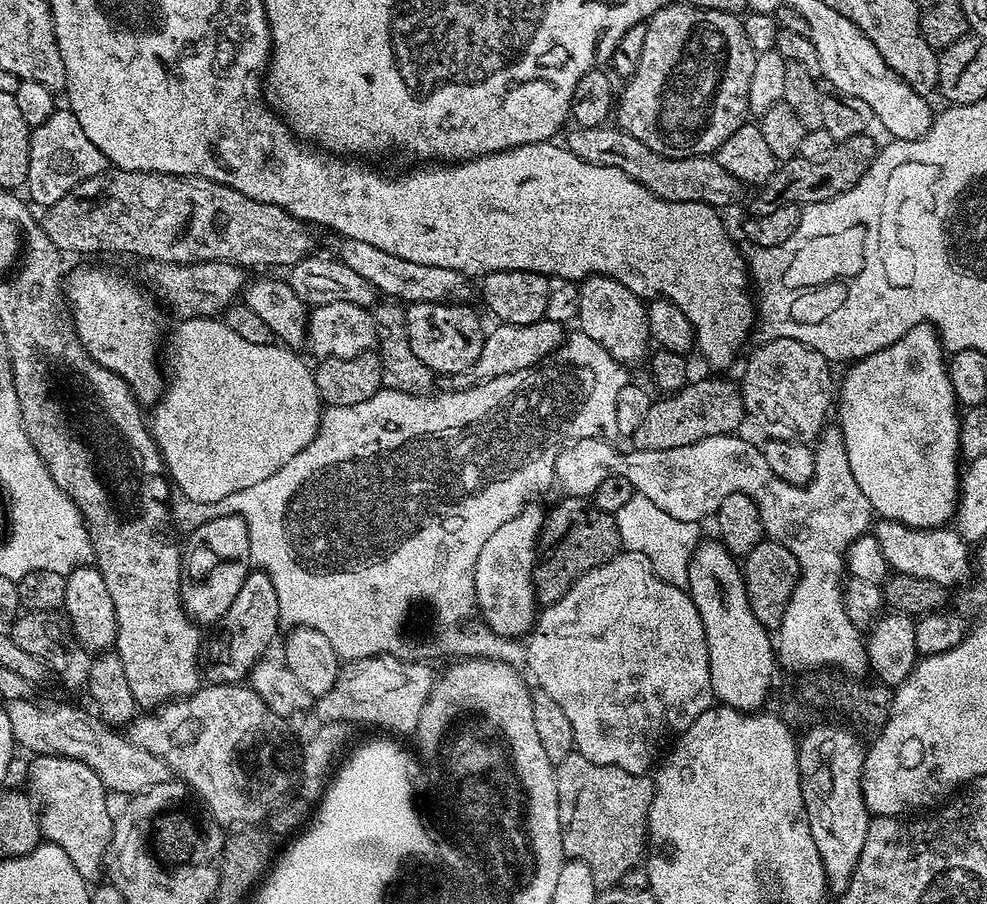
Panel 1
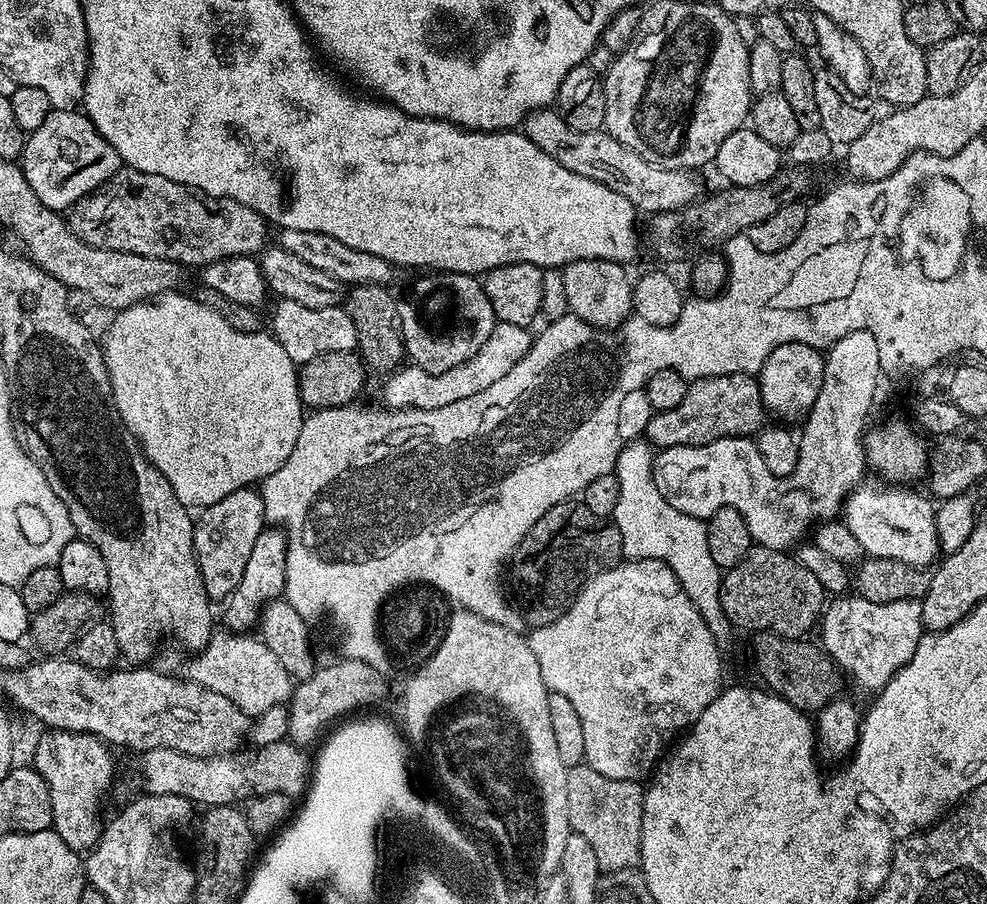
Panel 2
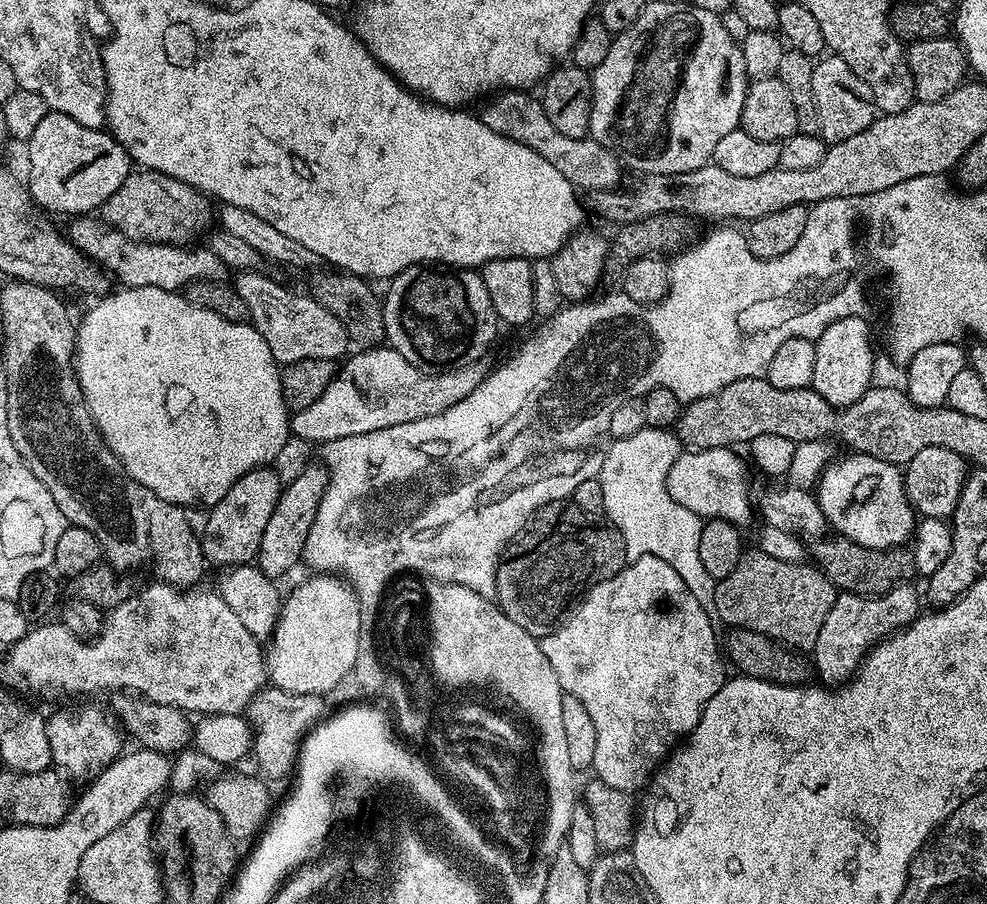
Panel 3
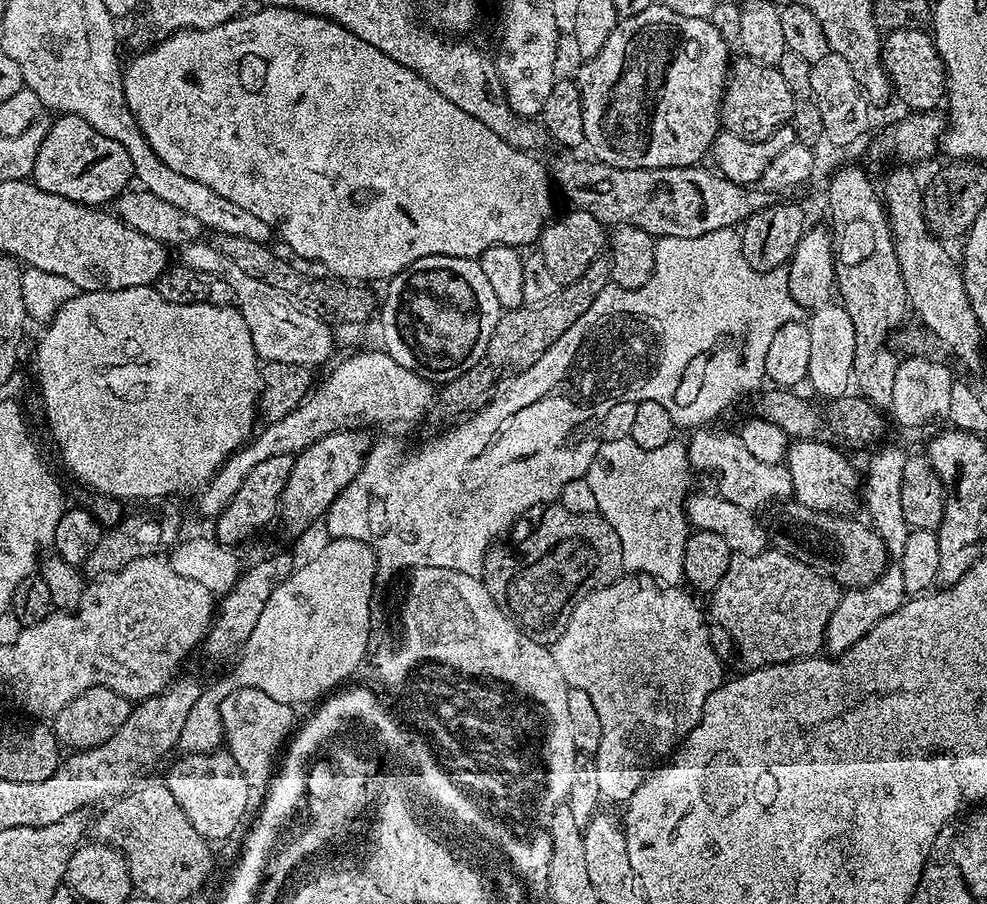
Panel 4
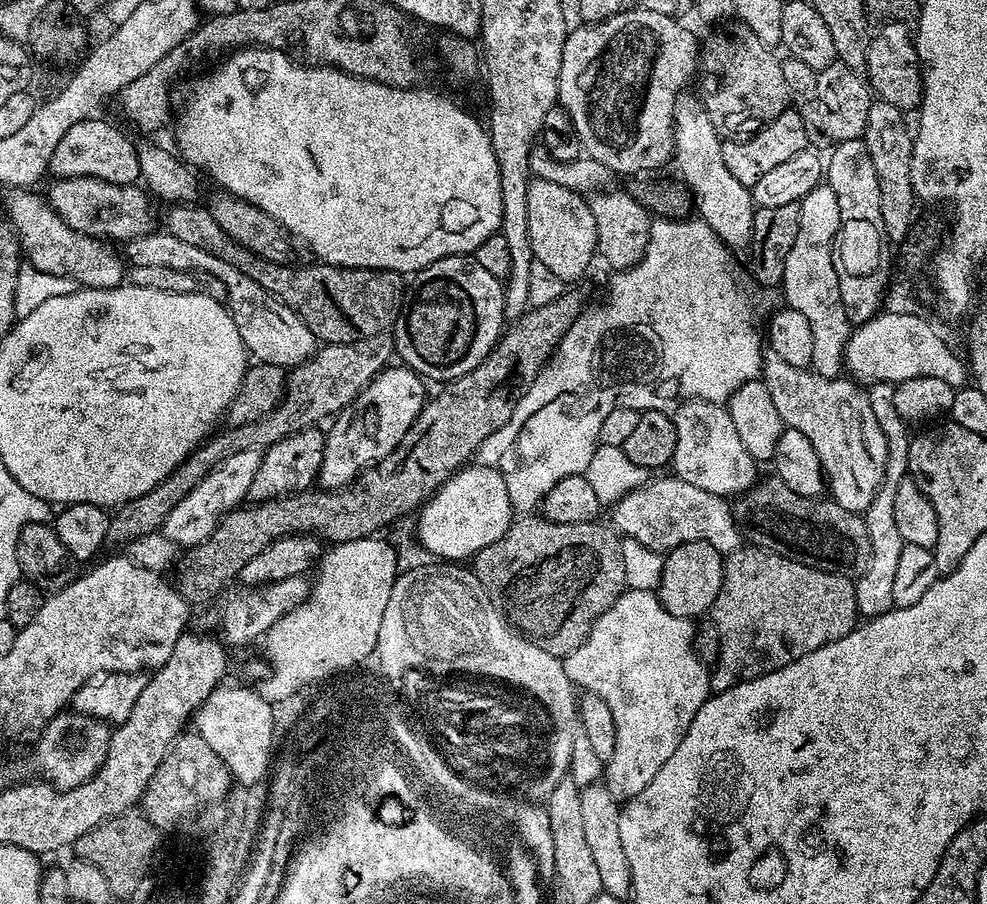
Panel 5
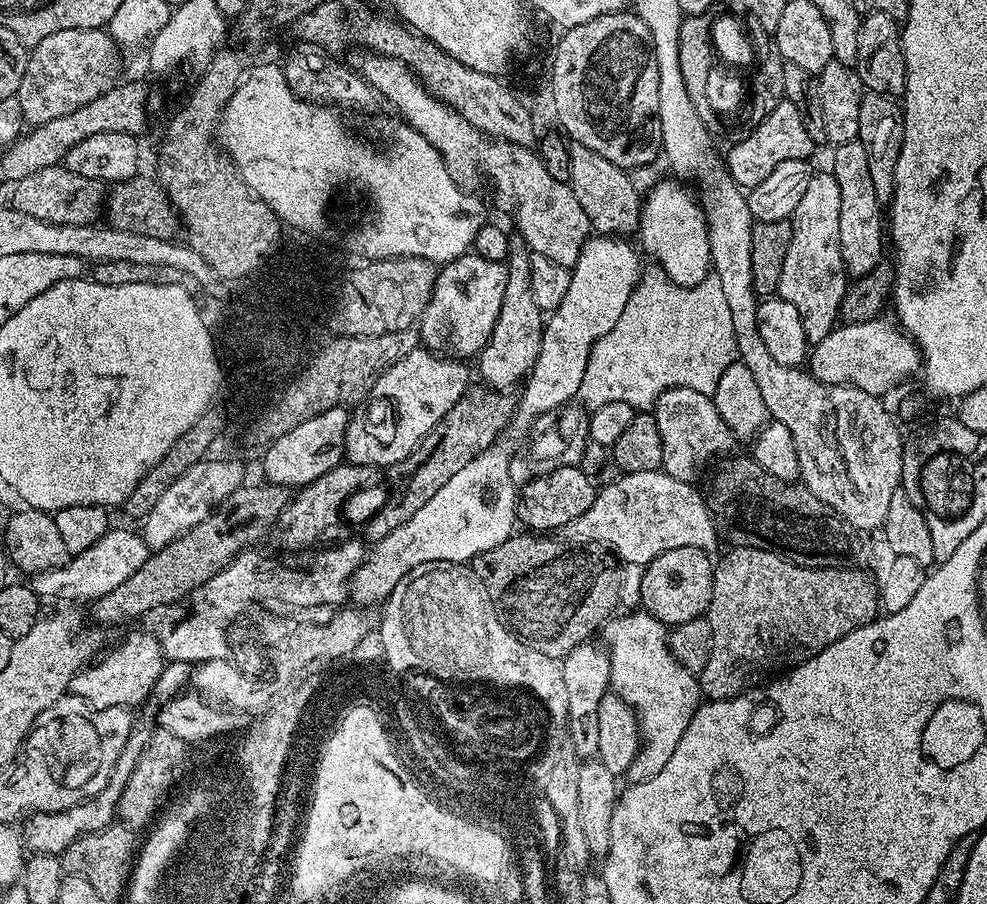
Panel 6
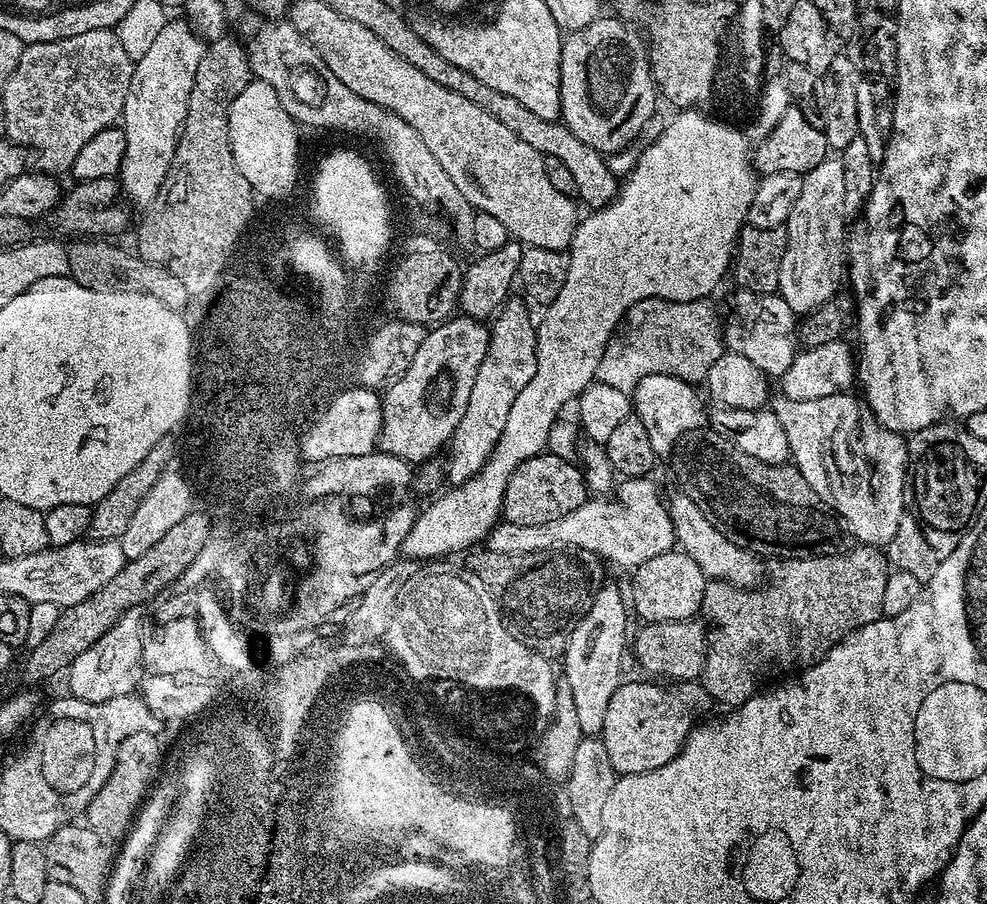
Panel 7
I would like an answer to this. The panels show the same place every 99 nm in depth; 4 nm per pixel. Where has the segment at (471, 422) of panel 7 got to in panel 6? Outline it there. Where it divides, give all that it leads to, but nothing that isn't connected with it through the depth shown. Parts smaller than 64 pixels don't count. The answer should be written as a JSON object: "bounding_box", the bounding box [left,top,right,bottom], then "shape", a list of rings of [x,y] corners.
{"bounding_box":[478,232,546,390],"shape":[[[519,232],[508,233],[510,250],[506,261],[506,291],[502,293],[502,310],[498,310],[498,322],[494,322],[494,330],[486,342],[486,346],[478,354],[480,360],[480,376],[485,385],[497,390],[508,390],[511,384],[519,385],[531,372],[534,362],[540,353],[540,343],[546,323],[545,313],[540,311],[538,302],[534,302],[534,293],[530,286],[530,266],[533,253],[528,244],[520,237]]]}

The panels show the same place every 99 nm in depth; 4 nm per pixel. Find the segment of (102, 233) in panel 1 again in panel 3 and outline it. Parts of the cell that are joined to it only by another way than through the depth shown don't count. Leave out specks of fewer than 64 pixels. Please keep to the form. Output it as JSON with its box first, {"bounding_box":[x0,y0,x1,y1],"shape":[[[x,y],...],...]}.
{"bounding_box":[98,170,214,246],"shape":[[[147,170],[129,172],[126,182],[106,198],[98,212],[109,228],[126,234],[126,238],[147,244],[188,246],[199,241],[196,239],[200,235],[203,237],[214,224],[213,201],[203,192],[186,186],[186,182],[178,182],[178,178]]]}

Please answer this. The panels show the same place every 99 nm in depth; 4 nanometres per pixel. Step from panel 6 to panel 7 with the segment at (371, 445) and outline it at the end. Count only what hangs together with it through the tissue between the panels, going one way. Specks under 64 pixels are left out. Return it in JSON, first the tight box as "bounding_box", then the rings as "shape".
{"bounding_box":[379,314,489,466],"shape":[[[460,314],[431,329],[418,346],[414,362],[383,393],[379,451],[419,466],[451,441],[462,414],[466,414],[478,366],[486,358],[489,329],[480,324],[479,319]]]}

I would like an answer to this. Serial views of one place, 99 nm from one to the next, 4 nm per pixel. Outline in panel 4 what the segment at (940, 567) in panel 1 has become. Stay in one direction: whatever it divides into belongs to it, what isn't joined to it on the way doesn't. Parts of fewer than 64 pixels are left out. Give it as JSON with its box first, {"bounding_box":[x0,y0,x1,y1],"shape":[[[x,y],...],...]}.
{"bounding_box":[787,438,862,514],"shape":[[[817,438],[815,440],[792,440],[788,445],[788,458],[787,458],[787,466],[790,470],[790,478],[792,479],[792,496],[794,497],[795,503],[801,504],[802,506],[806,506],[807,508],[813,508],[814,510],[818,510],[819,512],[834,512],[837,514],[852,514],[855,513],[855,508],[857,504],[858,508],[858,493],[862,488],[862,476],[858,471],[856,473],[856,468],[851,464],[850,461],[847,460],[846,457],[843,456],[842,453],[839,452],[838,449],[835,448],[832,444],[823,444],[823,439]]]}

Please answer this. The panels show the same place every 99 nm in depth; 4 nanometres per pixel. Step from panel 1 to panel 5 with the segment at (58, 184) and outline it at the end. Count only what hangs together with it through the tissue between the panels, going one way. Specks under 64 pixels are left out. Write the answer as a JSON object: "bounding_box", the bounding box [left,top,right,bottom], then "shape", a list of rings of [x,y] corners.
{"bounding_box":[49,118,140,184],"shape":[[[93,118],[78,122],[78,126],[70,126],[66,134],[54,149],[54,158],[50,158],[49,173],[53,177],[96,178],[108,183],[136,184],[140,180],[140,167],[136,144],[120,128],[115,128],[105,118]]]}

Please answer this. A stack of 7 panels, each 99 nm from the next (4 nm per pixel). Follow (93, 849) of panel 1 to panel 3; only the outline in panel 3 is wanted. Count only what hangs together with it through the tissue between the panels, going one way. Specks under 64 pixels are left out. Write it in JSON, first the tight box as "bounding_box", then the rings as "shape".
{"bounding_box":[45,708,121,781],"shape":[[[80,708],[77,712],[56,712],[49,715],[45,722],[47,741],[50,744],[52,764],[65,777],[73,781],[91,781],[110,762],[114,762],[121,754],[121,729],[118,721],[111,711],[103,712],[100,708]]]}

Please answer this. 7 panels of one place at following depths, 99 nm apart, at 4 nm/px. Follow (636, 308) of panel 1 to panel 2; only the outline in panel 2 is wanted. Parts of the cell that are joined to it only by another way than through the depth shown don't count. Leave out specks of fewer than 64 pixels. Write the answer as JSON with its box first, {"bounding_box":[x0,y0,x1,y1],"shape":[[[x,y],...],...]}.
{"bounding_box":[562,260,633,330],"shape":[[[579,260],[564,265],[562,283],[569,313],[595,328],[611,330],[623,324],[633,315],[633,281],[630,278],[628,280],[628,270],[625,265],[609,260]]]}

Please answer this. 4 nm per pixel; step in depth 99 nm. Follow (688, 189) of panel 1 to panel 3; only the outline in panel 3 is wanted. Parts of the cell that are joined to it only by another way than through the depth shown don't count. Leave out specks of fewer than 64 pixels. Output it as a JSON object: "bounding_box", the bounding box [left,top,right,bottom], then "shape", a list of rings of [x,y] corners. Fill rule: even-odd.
{"bounding_box":[478,90,622,193],"shape":[[[501,90],[487,101],[488,105],[478,112],[479,118],[494,134],[502,134],[514,142],[522,142],[522,146],[530,146],[534,154],[542,154],[562,178],[571,182],[572,187],[577,190],[590,188],[591,193],[609,191],[621,183],[620,168],[622,161],[615,152],[604,148],[597,140],[588,136],[582,138],[566,138],[561,134],[550,118],[546,118],[546,110],[542,102],[535,95],[524,90]],[[492,100],[492,101],[491,101]]]}

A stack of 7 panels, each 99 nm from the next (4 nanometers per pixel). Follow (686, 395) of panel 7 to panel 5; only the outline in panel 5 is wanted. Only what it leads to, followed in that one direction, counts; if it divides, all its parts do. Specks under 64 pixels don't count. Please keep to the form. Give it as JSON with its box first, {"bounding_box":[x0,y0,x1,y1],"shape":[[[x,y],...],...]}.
{"bounding_box":[670,398,758,498],"shape":[[[693,398],[683,401],[679,407],[672,416],[676,441],[670,468],[676,471],[673,472],[675,479],[690,482],[690,486],[698,486],[698,490],[710,490],[710,494],[725,498],[735,498],[757,483],[758,462],[750,450],[742,446],[734,418],[730,418],[724,404]]]}

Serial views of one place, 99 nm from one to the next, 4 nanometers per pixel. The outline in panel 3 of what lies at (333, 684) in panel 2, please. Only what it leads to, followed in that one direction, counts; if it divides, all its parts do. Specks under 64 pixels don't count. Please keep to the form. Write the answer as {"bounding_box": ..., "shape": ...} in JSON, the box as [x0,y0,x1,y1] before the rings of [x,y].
{"bounding_box":[246,686,323,779],"shape":[[[268,686],[248,704],[246,718],[253,728],[252,756],[267,779],[289,777],[293,773],[304,737],[323,719],[322,703],[323,699],[316,695],[294,694]]]}

